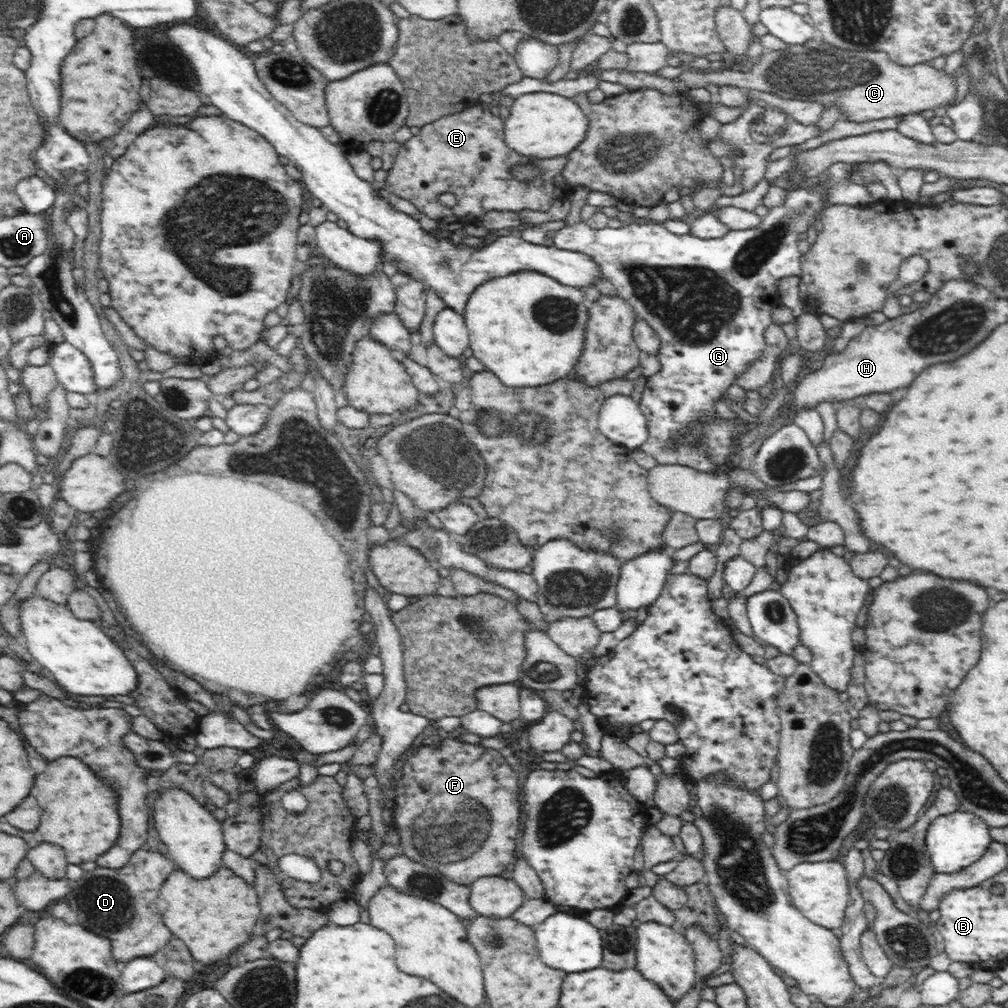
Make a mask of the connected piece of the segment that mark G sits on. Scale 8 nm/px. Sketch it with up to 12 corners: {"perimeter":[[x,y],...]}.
{"perimeter":[[786,190],[704,240],[642,222],[558,230],[660,338],[641,451],[712,473],[684,430],[766,348],[778,281],[829,207]]}

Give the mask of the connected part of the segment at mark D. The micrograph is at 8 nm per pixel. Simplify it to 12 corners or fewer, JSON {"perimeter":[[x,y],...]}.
{"perimeter":[[146,846],[70,883],[82,926],[120,964],[172,938],[158,890],[176,869]]}

